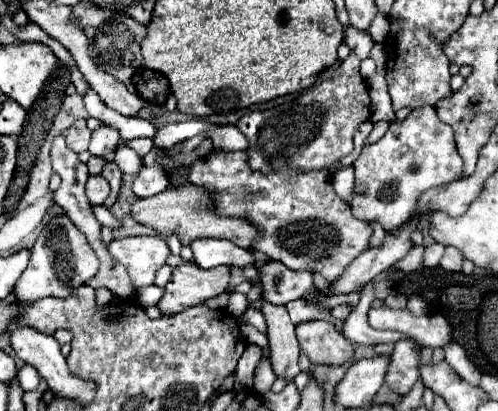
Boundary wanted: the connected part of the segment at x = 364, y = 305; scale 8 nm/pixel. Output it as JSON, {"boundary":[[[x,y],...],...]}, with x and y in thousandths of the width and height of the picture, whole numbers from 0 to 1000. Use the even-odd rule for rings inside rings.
{"boundary":[[[751,686],[739,691],[727,706],[727,725],[719,745],[703,759],[703,769],[691,779],[691,818],[715,837],[763,837],[763,832],[799,832],[807,822],[819,822],[791,803],[751,803],[735,783],[735,764],[743,754],[743,735],[751,725]]]}

